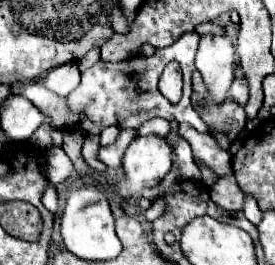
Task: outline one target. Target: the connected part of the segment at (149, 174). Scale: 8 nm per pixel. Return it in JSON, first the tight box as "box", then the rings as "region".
{"box":[117,136,173,196],"region":[[[137,136],[125,150],[125,180],[117,182],[119,196],[137,196],[141,188],[157,186],[173,168],[173,148],[161,136]]]}

